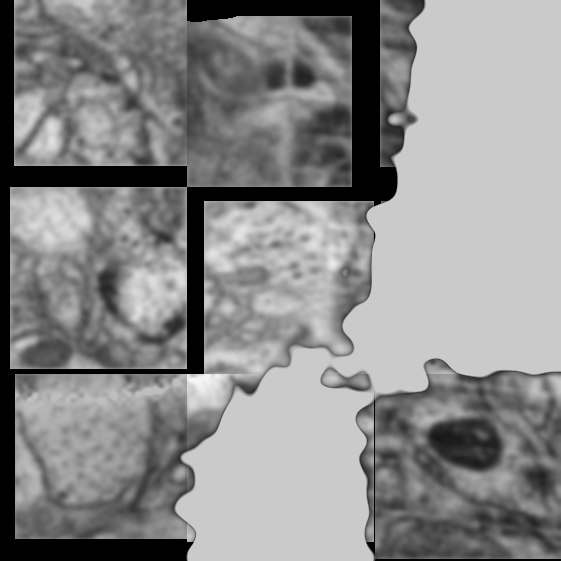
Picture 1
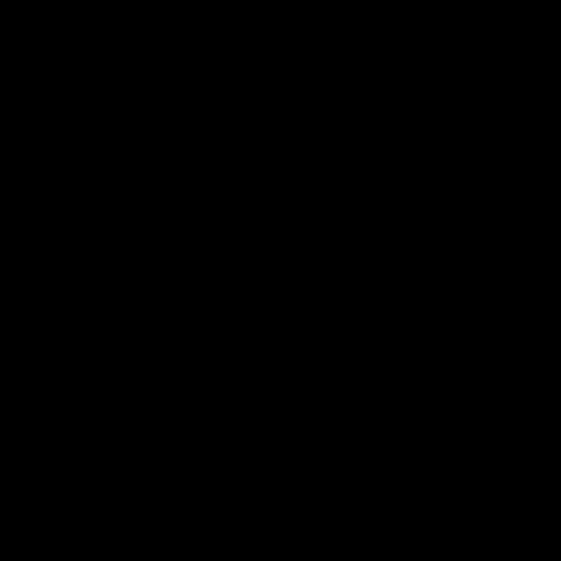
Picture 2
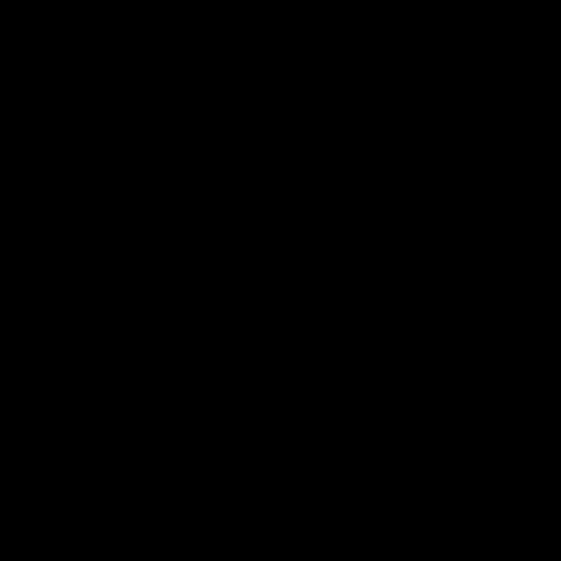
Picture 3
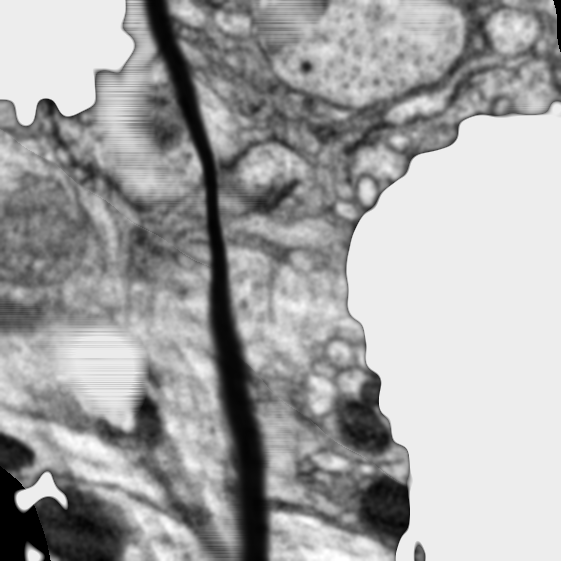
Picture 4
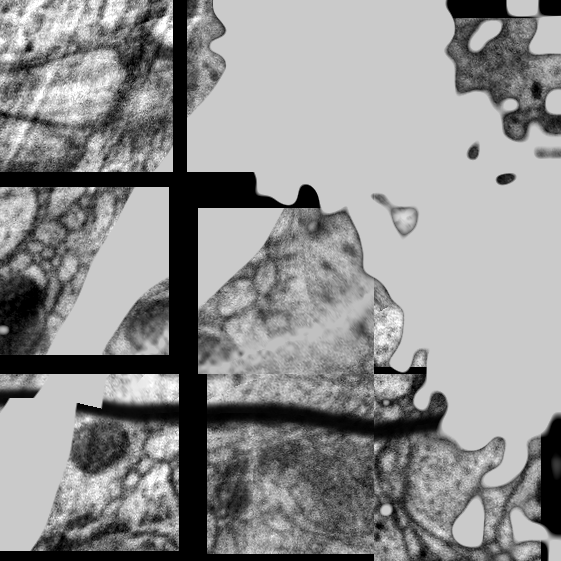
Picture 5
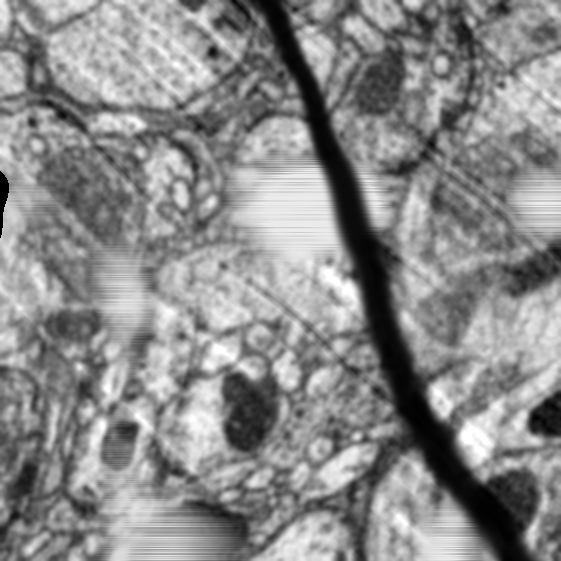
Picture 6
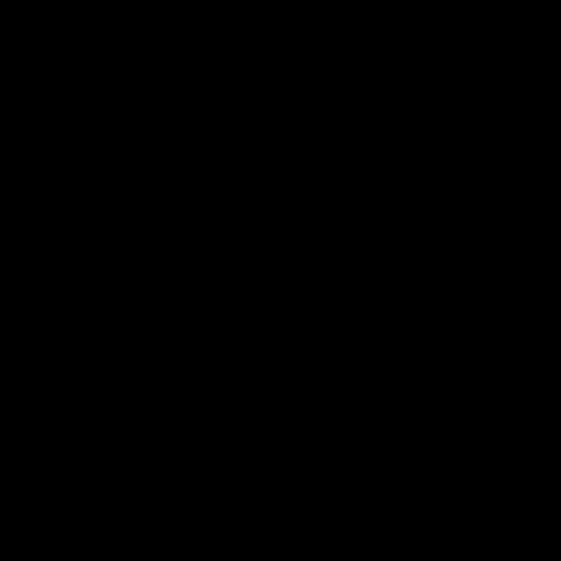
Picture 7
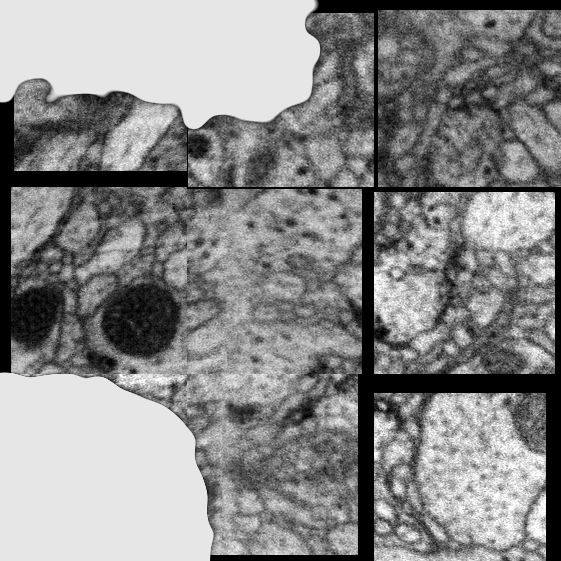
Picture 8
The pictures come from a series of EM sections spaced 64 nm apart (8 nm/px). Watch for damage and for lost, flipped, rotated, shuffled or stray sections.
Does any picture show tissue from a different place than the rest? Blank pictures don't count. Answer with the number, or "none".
none

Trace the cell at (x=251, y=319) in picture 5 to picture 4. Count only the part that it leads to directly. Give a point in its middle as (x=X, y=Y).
(x=323, y=395)

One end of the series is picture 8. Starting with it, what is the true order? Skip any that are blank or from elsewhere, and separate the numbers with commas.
8, 1, 5, 6, 4

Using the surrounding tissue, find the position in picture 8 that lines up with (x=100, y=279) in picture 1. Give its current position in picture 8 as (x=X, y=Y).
(x=453, y=286)

